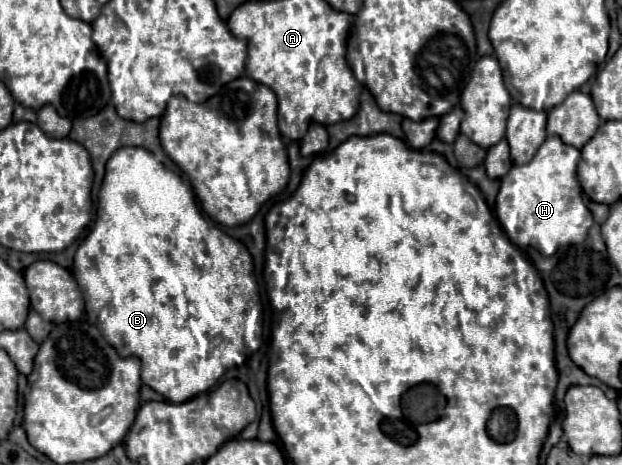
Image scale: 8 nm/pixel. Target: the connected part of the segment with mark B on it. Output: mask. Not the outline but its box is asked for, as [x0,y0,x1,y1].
[74,147,262,403]

